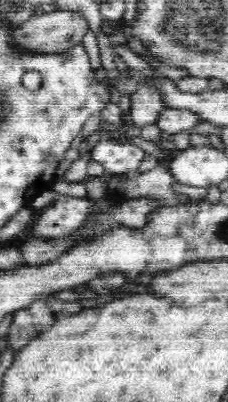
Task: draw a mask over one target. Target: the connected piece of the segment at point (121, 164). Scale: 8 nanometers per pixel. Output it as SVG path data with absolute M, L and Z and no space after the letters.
M101 138L90 150L90 158L102 164L106 173L116 175L137 169L145 154L133 143L109 138Z

